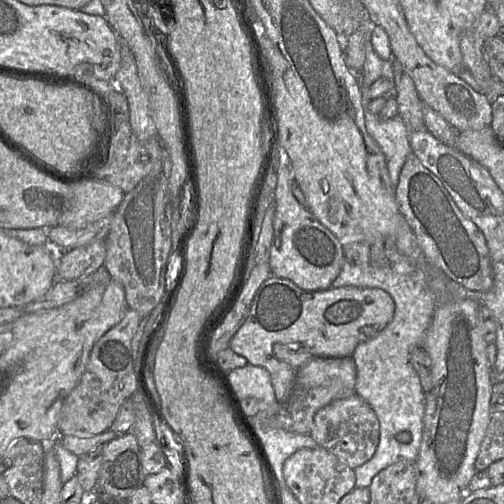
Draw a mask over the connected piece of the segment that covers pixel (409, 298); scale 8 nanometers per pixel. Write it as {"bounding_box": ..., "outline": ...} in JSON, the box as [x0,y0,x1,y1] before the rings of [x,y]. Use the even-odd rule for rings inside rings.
{"bounding_box":[331,240,436,488],"outline":[[[385,240],[381,262],[378,262],[375,266],[370,263],[368,266],[358,266],[345,261],[331,287],[339,288],[345,286],[379,288],[388,293],[395,304],[394,316],[391,322],[375,337],[361,342],[351,355],[356,365],[355,393],[372,407],[380,425],[379,443],[373,457],[363,465],[353,469],[356,476],[356,488],[366,488],[370,486],[374,476],[388,466],[400,460],[415,462],[417,459],[423,433],[425,393],[419,377],[410,362],[410,354],[416,346],[421,346],[422,344],[436,308],[436,301],[427,286],[421,259],[412,259],[401,253],[393,240]],[[403,431],[411,433],[410,442],[401,443],[397,440],[397,435]]]}

